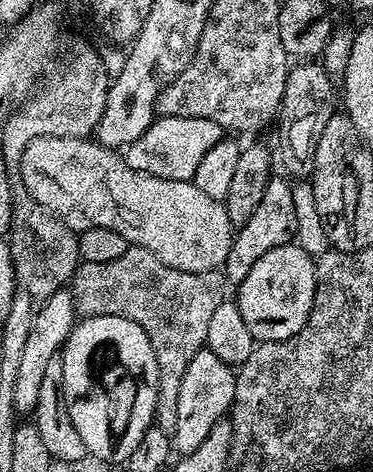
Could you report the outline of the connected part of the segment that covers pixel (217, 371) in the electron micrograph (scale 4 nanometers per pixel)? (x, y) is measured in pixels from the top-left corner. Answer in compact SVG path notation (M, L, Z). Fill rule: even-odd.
M207 347L201 348L187 365L187 374L183 374L183 386L179 386L179 418L175 421L175 430L171 433L171 444L178 448L181 456L191 454L203 443L203 438L211 434L211 426L226 419L232 409L235 398L237 377L234 369L223 358L215 358L215 354Z

